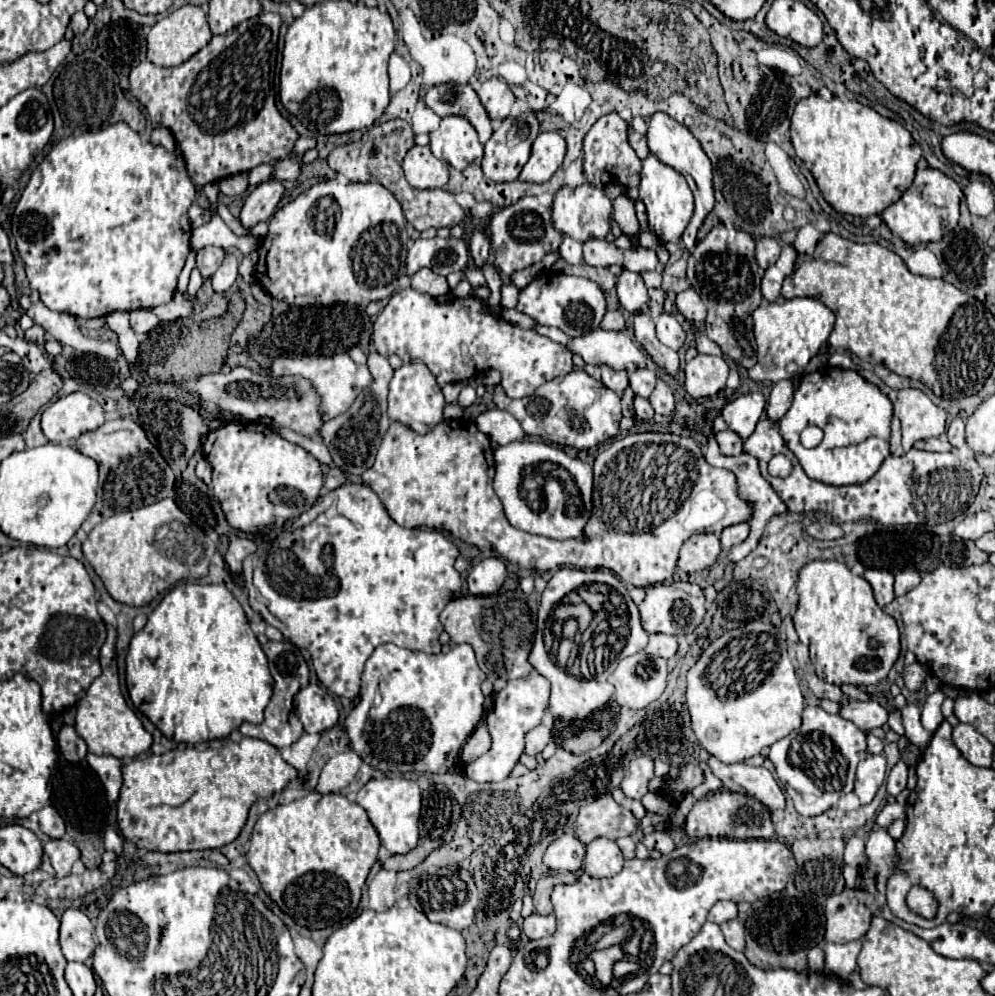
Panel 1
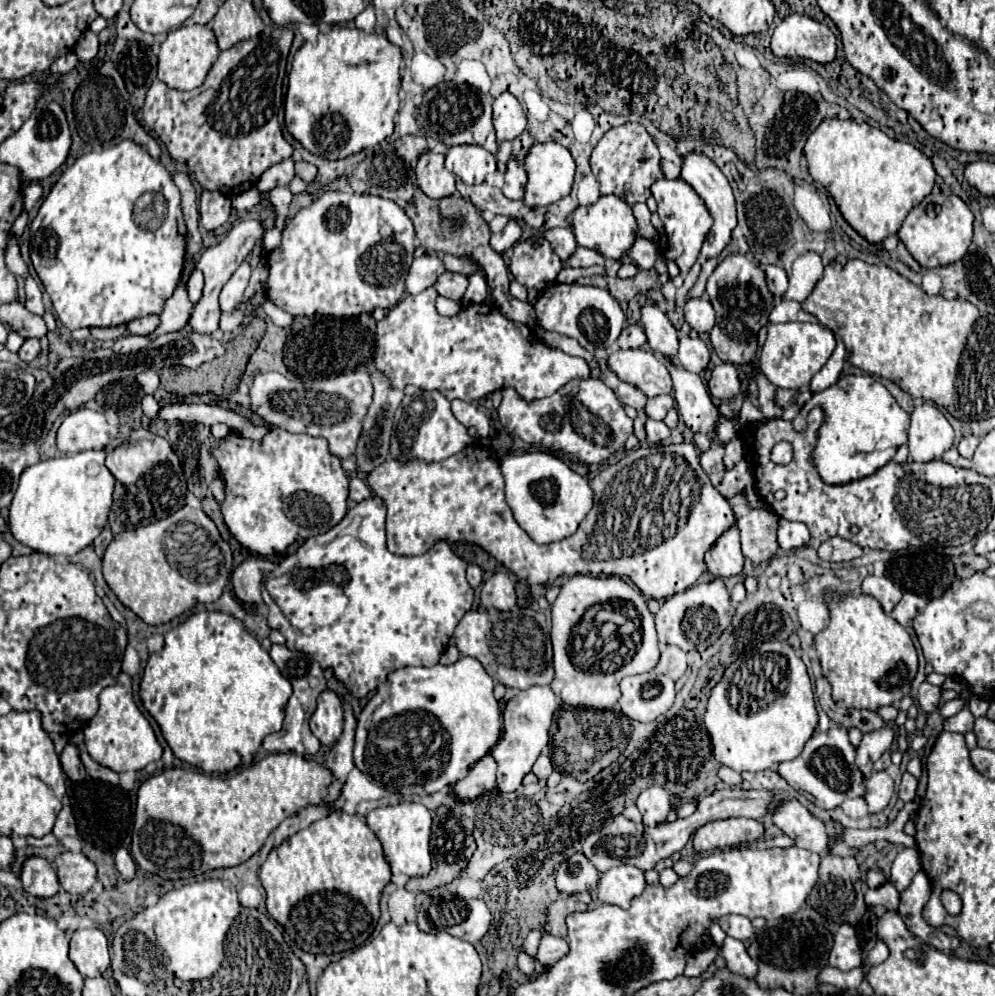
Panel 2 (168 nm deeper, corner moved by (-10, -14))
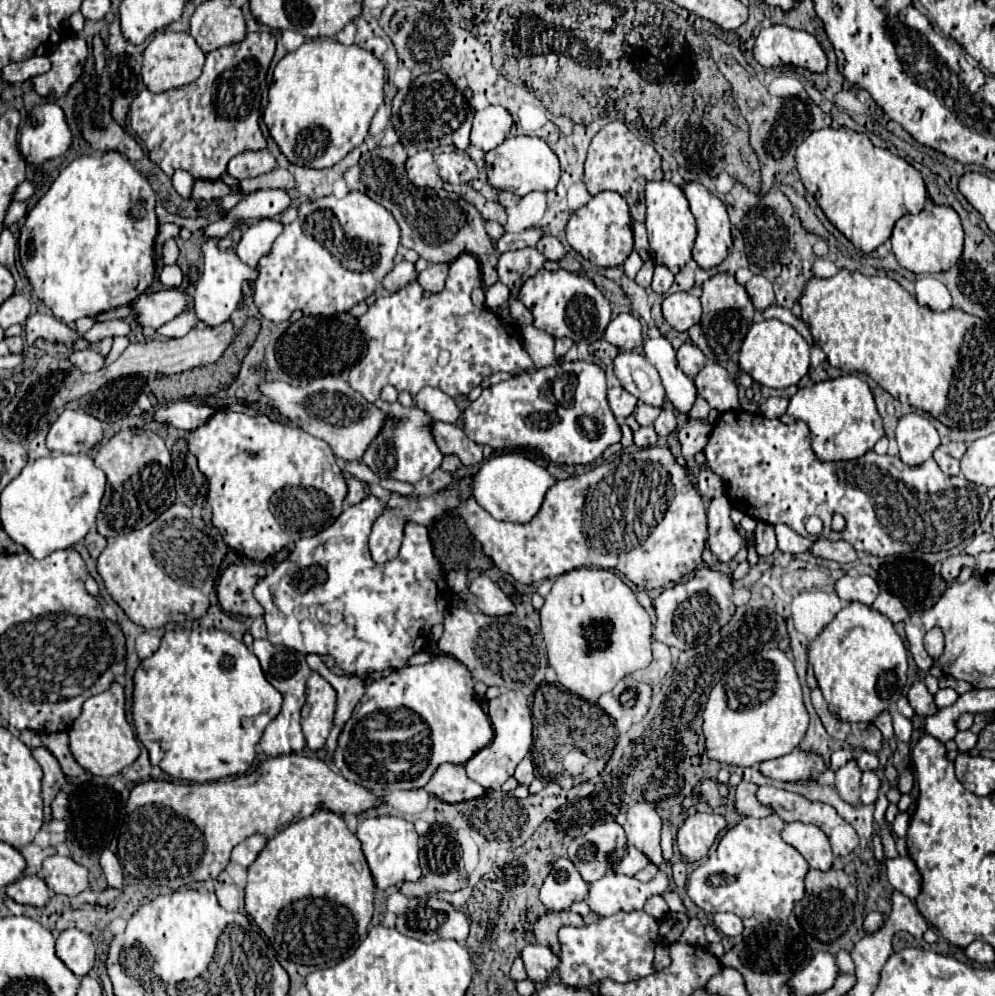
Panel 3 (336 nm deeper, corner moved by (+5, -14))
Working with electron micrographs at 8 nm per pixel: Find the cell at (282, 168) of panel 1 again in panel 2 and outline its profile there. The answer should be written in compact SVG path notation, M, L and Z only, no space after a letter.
M284 159L278 165L270 167L256 183L256 187L260 191L270 191L276 187L286 187L290 185L290 181L294 179L294 161L292 159Z

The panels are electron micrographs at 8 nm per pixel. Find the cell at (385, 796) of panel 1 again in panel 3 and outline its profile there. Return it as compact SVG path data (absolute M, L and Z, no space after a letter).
M369 817L359 825L357 839L363 845L363 853L377 889L385 891L387 887L401 885L405 881L417 881L421 877L417 859L417 833L413 831L411 821L401 817Z

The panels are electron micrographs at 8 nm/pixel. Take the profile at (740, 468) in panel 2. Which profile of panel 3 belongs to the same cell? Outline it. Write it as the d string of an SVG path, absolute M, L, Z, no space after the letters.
M727 497L713 499L707 509L709 519L709 539L707 545L713 551L715 559L719 563L731 561L737 551L743 547L743 543L749 543L749 539L741 539L731 523L731 503Z

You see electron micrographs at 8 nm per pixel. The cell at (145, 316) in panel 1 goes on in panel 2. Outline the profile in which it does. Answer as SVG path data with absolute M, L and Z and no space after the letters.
M126 335L116 339L114 351L116 353L136 353L140 349L146 349L150 345L150 337L140 337L140 335Z

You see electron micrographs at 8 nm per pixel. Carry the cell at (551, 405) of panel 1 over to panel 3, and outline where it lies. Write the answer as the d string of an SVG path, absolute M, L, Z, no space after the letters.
M587 361L559 363L491 385L469 403L461 419L465 435L477 445L533 447L557 465L589 465L621 439L607 403L605 371Z

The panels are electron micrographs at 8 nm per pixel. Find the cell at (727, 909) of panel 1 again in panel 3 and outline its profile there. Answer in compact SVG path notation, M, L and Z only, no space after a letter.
M717 913L713 917L713 923L727 937L741 935L741 931L743 931L743 921L737 915L733 915L733 913Z

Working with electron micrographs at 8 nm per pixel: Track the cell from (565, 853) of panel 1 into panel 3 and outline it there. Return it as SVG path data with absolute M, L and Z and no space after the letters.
M563 857L553 865L549 877L541 887L541 903L549 911L565 911L573 903L585 901L587 891L589 885L581 879L581 875L577 875L573 863Z

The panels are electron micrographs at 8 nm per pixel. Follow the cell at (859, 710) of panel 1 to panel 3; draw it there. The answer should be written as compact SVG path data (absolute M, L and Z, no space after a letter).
M849 761L845 767L841 767L835 773L835 787L837 787L837 791L839 791L839 795L841 795L843 801L847 801L853 807L861 805L861 801L859 801L861 769L857 767L855 761Z

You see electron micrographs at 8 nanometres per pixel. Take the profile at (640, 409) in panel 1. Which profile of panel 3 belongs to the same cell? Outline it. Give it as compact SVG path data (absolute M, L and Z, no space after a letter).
M641 427L641 429L635 433L635 445L637 445L639 449L657 445L657 433L655 433L655 429L653 429L653 427Z

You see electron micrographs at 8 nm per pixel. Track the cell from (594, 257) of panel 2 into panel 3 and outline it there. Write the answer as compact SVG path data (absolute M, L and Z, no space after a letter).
M545 233L539 241L537 241L537 249L549 259L549 261L559 261L565 255L565 247L561 245L561 241L549 233Z

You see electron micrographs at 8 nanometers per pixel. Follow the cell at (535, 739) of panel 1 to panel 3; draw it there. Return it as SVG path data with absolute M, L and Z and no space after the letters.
M527 755L515 769L515 775L513 775L521 785L529 785L533 779L535 779L535 769L533 769L533 761L531 761L531 755Z

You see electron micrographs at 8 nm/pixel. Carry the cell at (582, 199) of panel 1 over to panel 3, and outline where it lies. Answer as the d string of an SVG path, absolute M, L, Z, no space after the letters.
M603 191L595 195L585 207L577 209L567 223L567 241L569 245L589 259L597 267L617 267L633 251L633 229L627 201L613 191Z

